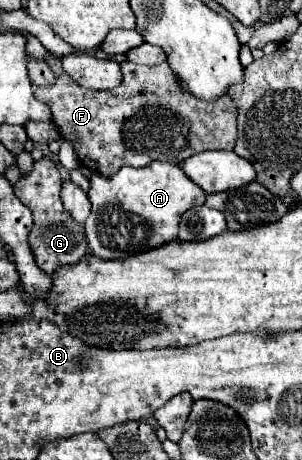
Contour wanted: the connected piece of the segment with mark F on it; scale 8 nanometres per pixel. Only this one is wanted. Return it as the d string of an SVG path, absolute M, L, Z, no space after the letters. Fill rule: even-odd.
M125 60L121 62L121 72L123 82L113 90L97 90L97 92L85 90L79 84L75 84L67 74L61 74L53 86L35 88L33 92L39 102L49 106L61 136L65 136L73 144L79 162L85 168L103 176L113 176L123 166L143 168L153 160L181 164L197 152L233 150L237 138L237 124L235 124L237 114L235 104L227 94L215 102L203 102L201 98L191 96L181 88L181 82L173 76L167 62L159 66L141 66Z

